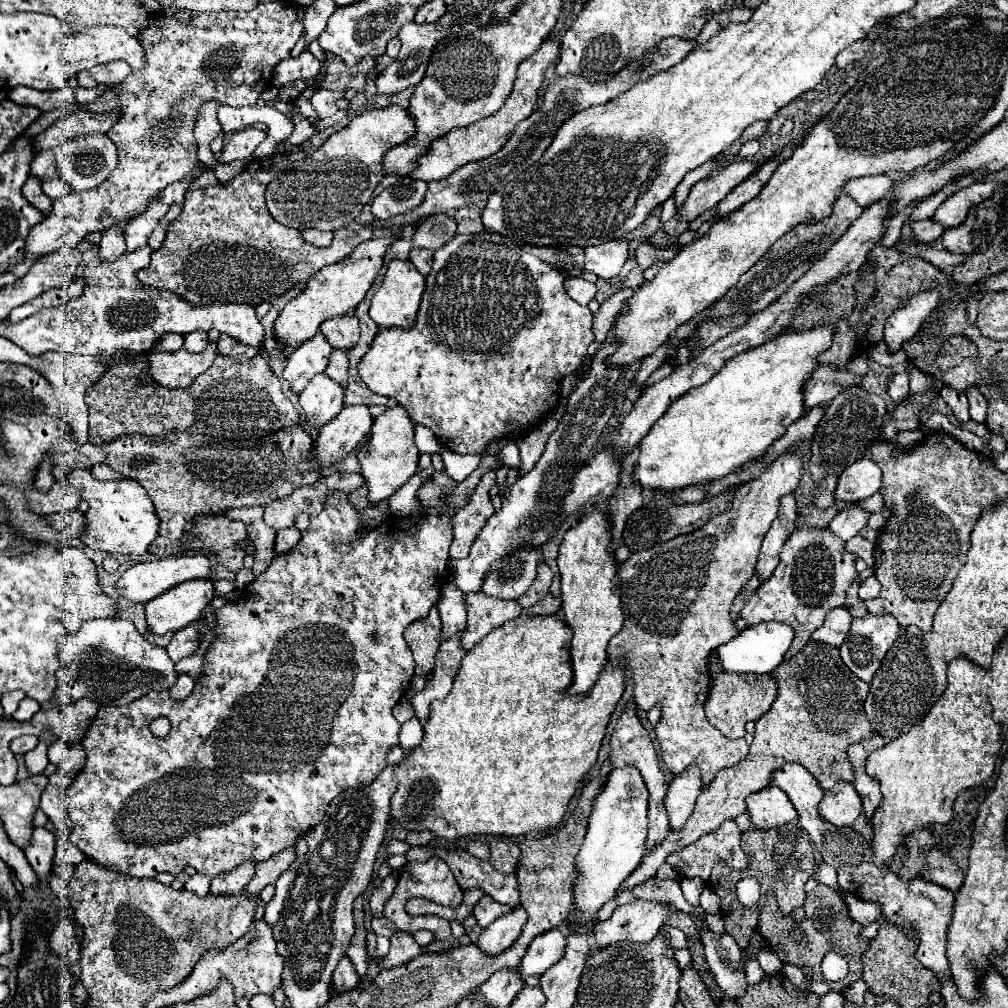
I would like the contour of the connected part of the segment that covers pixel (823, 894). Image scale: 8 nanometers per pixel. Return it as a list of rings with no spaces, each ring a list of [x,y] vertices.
[[[817,884],[817,886],[815,886],[815,890],[813,890],[811,894],[807,894],[803,910],[805,910],[805,920],[801,920],[801,922],[793,922],[791,914],[783,914],[783,912],[779,910],[779,906],[777,906],[777,902],[775,902],[775,898],[773,898],[773,896],[769,896],[767,900],[763,900],[761,914],[759,914],[759,932],[763,934],[763,938],[767,938],[767,942],[769,942],[769,946],[771,946],[771,950],[773,950],[773,952],[775,952],[775,954],[777,954],[777,956],[785,962],[785,964],[811,966],[811,968],[813,968],[813,978],[821,978],[823,982],[825,982],[825,978],[823,978],[821,968],[819,968],[819,964],[821,964],[823,956],[825,956],[827,952],[839,952],[839,954],[847,960],[847,964],[849,964],[849,974],[847,974],[847,978],[845,978],[845,980],[841,980],[841,982],[827,982],[827,984],[829,984],[829,988],[831,988],[833,992],[839,992],[841,988],[847,988],[851,982],[859,980],[859,978],[861,978],[861,954],[863,954],[863,950],[867,948],[867,944],[869,944],[869,942],[863,942],[863,940],[859,938],[859,934],[861,934],[863,926],[861,926],[861,924],[857,924],[855,920],[849,920],[849,914],[847,914],[847,908],[845,908],[845,904],[843,904],[841,896],[839,896],[833,888],[823,886],[823,884]]]

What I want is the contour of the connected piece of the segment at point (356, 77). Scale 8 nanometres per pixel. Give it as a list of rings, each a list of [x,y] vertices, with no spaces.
[[[327,56],[327,74],[321,78],[321,86],[327,90],[365,90],[365,80],[369,70],[375,66],[373,58],[365,58],[357,68],[345,68],[341,60],[333,60],[333,56]]]

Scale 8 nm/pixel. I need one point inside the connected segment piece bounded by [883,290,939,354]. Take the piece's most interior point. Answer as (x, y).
(904, 323)

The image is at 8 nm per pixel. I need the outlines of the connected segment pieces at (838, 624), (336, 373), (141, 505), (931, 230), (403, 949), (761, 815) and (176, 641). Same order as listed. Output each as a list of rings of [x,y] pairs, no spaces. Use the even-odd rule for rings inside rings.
[[[835,608],[825,618],[825,624],[821,628],[817,628],[817,632],[813,632],[811,642],[821,642],[827,646],[839,648],[847,636],[847,632],[849,632],[849,626],[851,626],[849,610],[847,608]]]
[[[333,350],[331,352],[331,360],[329,360],[329,366],[325,370],[325,374],[335,380],[337,384],[341,384],[343,388],[347,388],[347,352],[337,352]]]
[[[73,472],[69,480],[81,490],[81,498],[89,504],[89,510],[85,512],[85,530],[79,536],[85,546],[125,556],[147,552],[147,546],[157,536],[157,516],[153,514],[153,504],[147,492],[135,480],[98,480],[89,472]]]
[[[921,220],[921,222],[913,224],[913,232],[915,232],[917,240],[923,242],[923,244],[931,244],[937,238],[941,238],[943,230],[945,228],[939,222],[935,222],[935,220]]]
[[[395,932],[391,936],[391,948],[389,948],[389,954],[387,958],[381,962],[381,968],[395,968],[395,966],[401,966],[401,964],[407,964],[409,960],[421,956],[421,948],[419,944],[413,940],[411,934],[407,932]]]
[[[763,788],[747,798],[747,810],[751,814],[753,826],[767,830],[777,828],[797,818],[797,812],[791,800],[781,792],[781,788]]]
[[[189,626],[189,628],[181,628],[181,632],[175,632],[173,640],[165,646],[167,656],[177,662],[185,656],[191,656],[195,652],[195,648],[199,646],[199,636],[197,636],[197,628]]]

